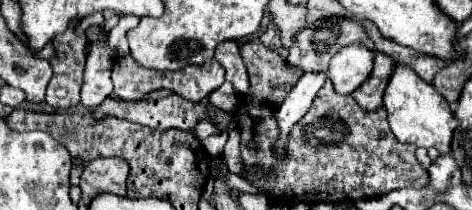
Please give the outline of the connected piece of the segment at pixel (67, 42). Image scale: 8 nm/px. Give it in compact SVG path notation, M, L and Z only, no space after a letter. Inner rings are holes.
M71 21L69 27L53 37L55 57L49 59L53 77L47 87L47 103L55 109L71 109L77 107L79 87L83 81L83 65L85 65L85 35L77 35L75 27L79 21Z

